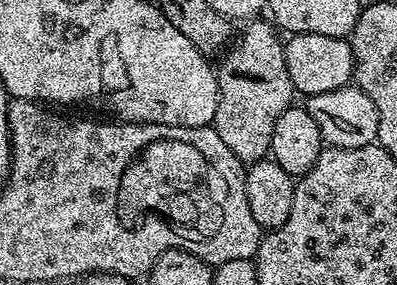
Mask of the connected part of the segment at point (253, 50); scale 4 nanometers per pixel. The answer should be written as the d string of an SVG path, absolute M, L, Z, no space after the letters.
M256 18L243 25L244 33L240 41L239 36L235 41L236 48L227 49L228 57L221 62L220 68L218 64L216 72L220 97L214 127L218 138L230 146L230 150L245 166L265 159L271 153L274 122L278 122L278 118L282 118L282 114L294 104L294 89L284 57L285 41L276 37L277 29L265 20Z

